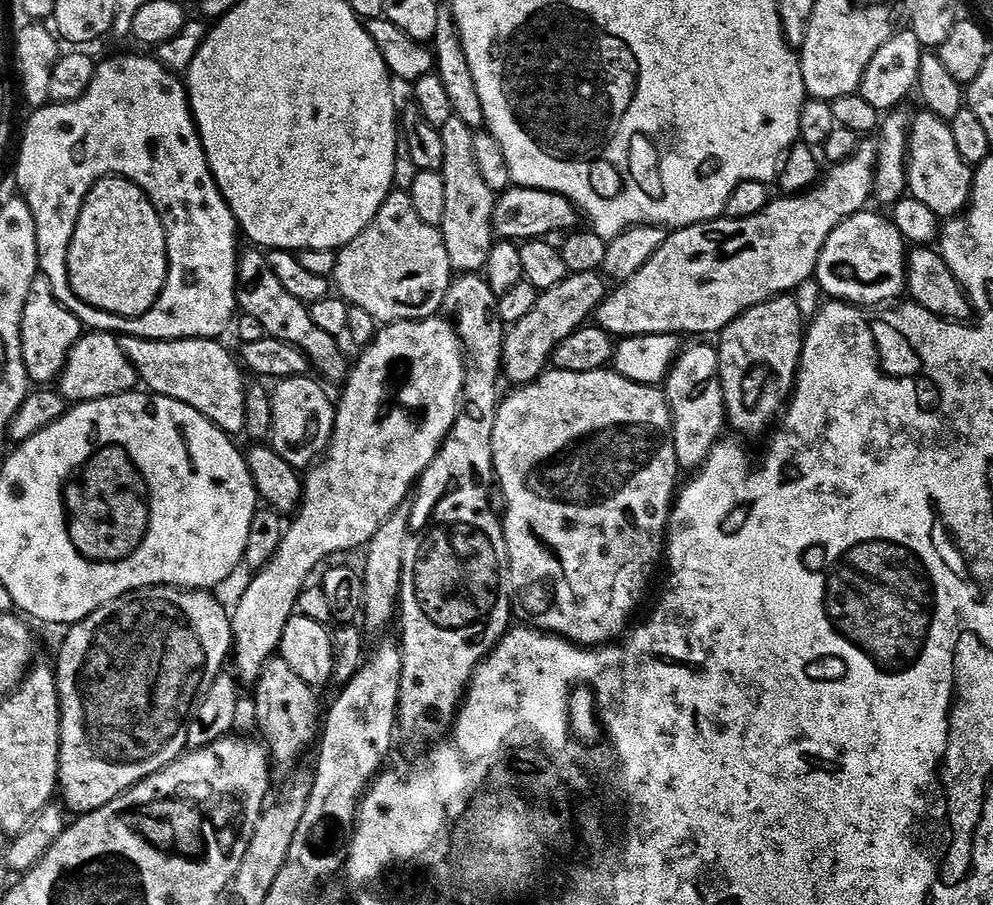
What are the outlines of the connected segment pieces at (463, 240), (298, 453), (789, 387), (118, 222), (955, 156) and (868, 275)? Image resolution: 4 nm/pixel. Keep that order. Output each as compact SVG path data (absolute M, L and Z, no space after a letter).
M453 115L444 128L440 129L440 133L446 146L443 170L446 182L446 218L440 223L440 233L444 235L446 254L450 254L453 273L479 273L487 269L494 243L492 215L498 196L490 190L490 186L486 186L486 178L482 178L478 170L478 161L474 158L474 129L466 126L462 118Z
M311 375L290 376L287 380L281 380L275 385L272 392L272 440L270 447L297 470L307 470L317 463L327 452L332 443L332 431L336 425L336 404L328 397L328 392L316 380L311 380Z
M791 295L774 296L750 310L736 320L731 320L719 333L720 380L725 390L727 419L732 424L741 424L748 432L760 432L772 419L781 415L790 393L796 387L796 371L800 369L800 355L804 349L806 319Z
M107 176L91 189L76 223L76 238L68 255L68 269L76 296L96 309L116 316L140 317L154 306L168 277L168 247L160 215L149 196L136 183L124 177Z
M920 110L914 116L910 128L910 163L907 169L907 191L910 196L923 206L928 206L936 216L955 218L967 209L972 199L974 168L964 161L962 154L958 154L949 121L927 110Z
M865 210L846 218L826 238L826 246L822 246L822 254L818 254L815 283L820 283L822 291L836 302L857 306L888 306L901 299L908 287L908 252L906 241L896 229L895 223L873 210Z

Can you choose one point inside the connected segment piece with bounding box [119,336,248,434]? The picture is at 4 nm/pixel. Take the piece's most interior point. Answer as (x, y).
(202, 373)

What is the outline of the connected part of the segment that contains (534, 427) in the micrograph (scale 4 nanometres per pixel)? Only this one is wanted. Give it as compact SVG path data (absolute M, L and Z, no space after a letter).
M548 370L532 383L517 387L514 391L516 392L510 396L505 395L500 401L500 406L496 410L492 439L496 480L499 491L500 488L504 491L504 500L508 503L508 516L505 515L503 521L508 551L506 572L510 577L511 587L518 600L520 595L525 610L540 619L539 627L543 631L562 636L577 646L611 645L617 638L625 635L629 627L628 619L643 602L644 595L656 576L656 563L659 560L661 563L666 552L666 529L672 515L672 505L678 495L678 467L672 433L671 407L665 393L659 387L639 384L614 370L586 374Z

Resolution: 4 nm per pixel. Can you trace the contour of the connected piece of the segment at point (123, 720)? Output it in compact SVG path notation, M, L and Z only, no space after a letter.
M161 586L158 588L139 588L137 592L110 602L106 606L94 610L84 620L80 620L67 629L68 637L60 648L60 661L54 664L56 685L60 695L60 778L58 792L76 814L87 814L106 806L114 798L118 798L123 792L133 788L138 782L142 782L147 776L152 776L158 770L162 770L167 764L173 764L179 760L188 748L188 730L185 725L192 719L196 711L198 701L202 693L216 681L221 671L220 664L229 663L230 653L234 648L232 635L232 622L229 609L224 609L218 601L212 597L208 590L195 588L170 588Z

